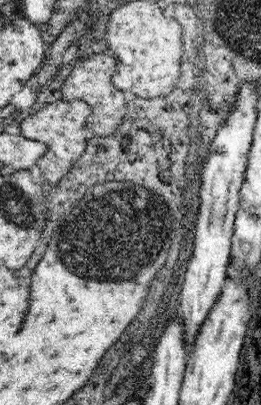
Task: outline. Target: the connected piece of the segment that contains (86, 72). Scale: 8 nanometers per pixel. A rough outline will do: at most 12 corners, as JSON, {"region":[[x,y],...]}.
{"region":[[113,55],[75,65],[61,89],[68,101],[90,106],[90,135],[115,133],[127,113],[111,81]]}

